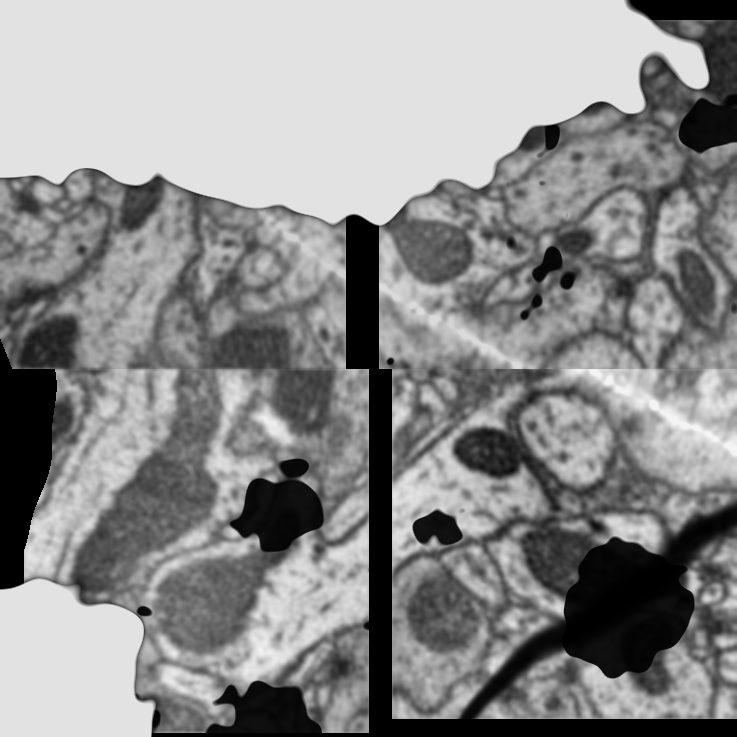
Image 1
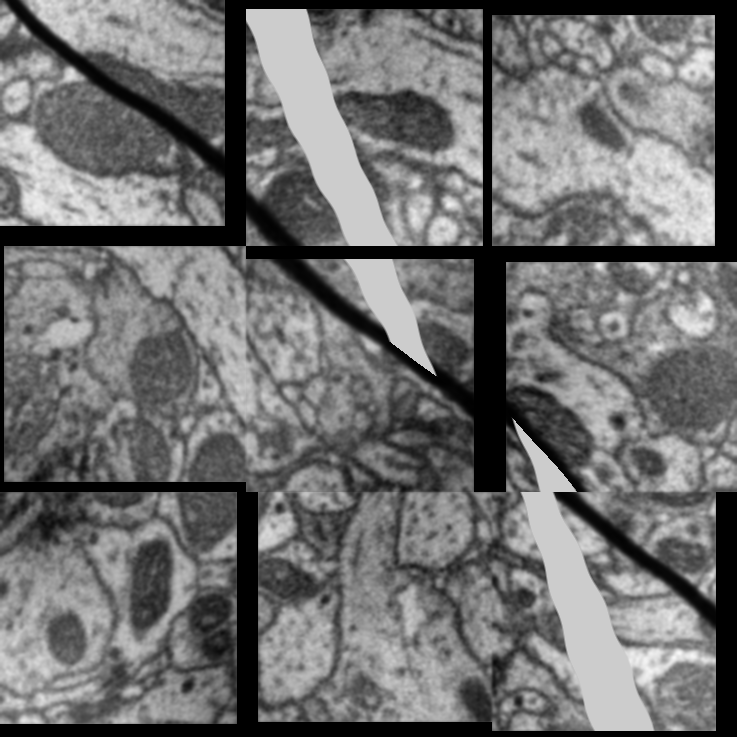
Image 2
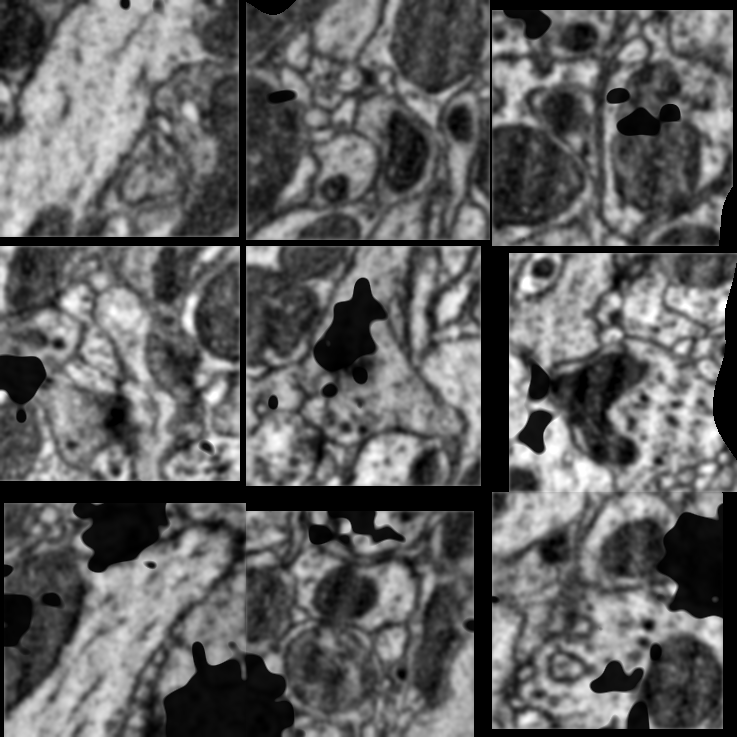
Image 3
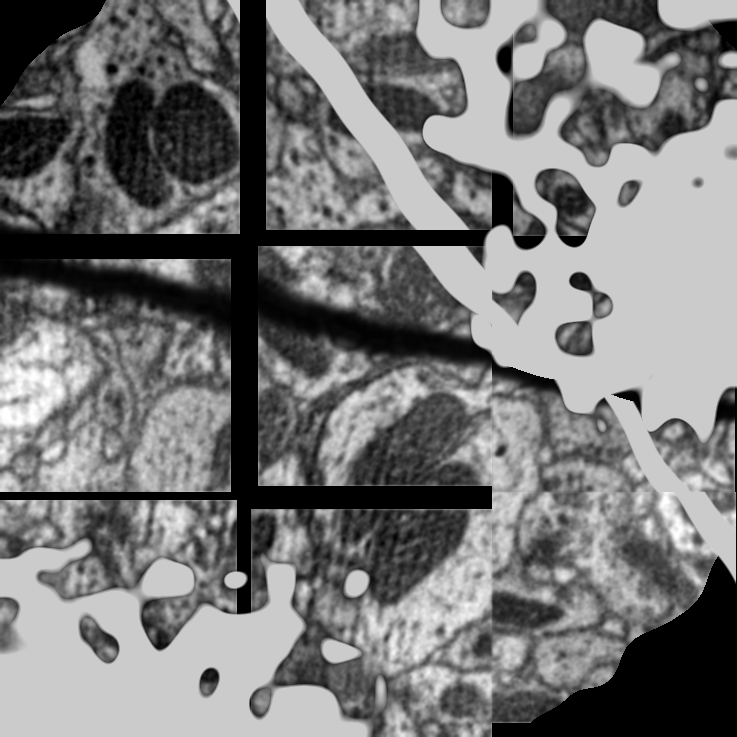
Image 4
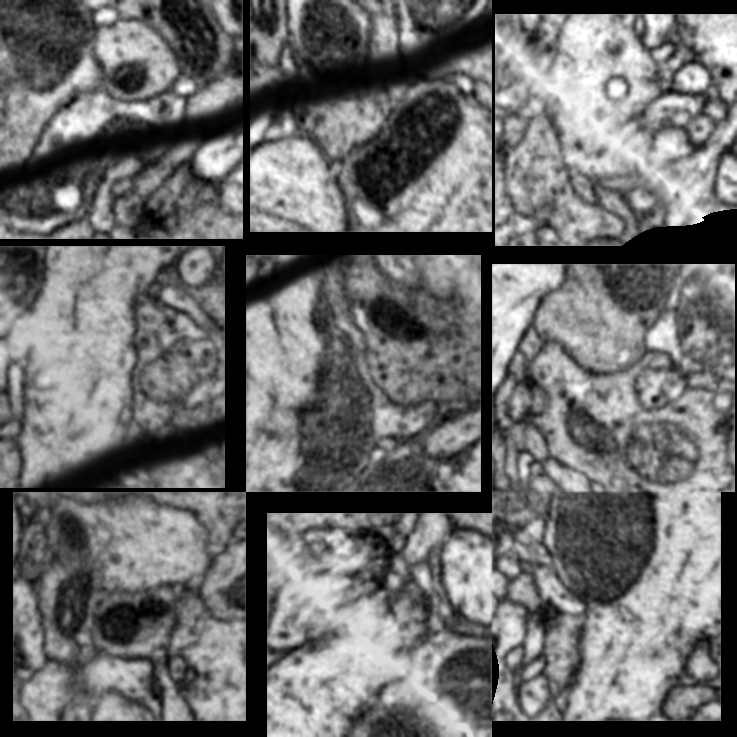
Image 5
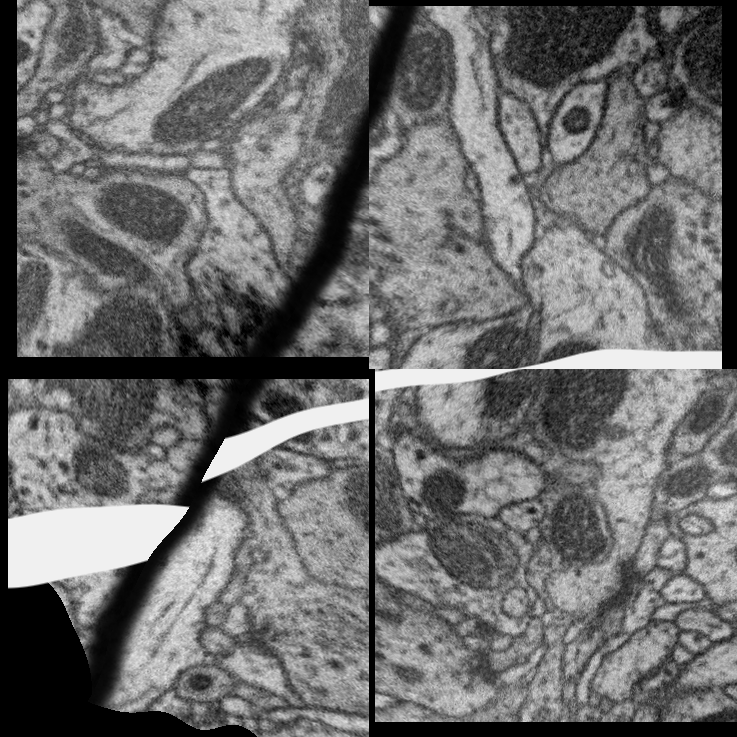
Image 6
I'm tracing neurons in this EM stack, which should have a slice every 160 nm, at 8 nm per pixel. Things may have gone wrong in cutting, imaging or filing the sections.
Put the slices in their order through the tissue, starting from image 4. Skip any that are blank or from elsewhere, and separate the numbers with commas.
4, 6, 3, 5, 2, 1

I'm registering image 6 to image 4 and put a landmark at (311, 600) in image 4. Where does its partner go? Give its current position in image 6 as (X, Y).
(523, 509)

